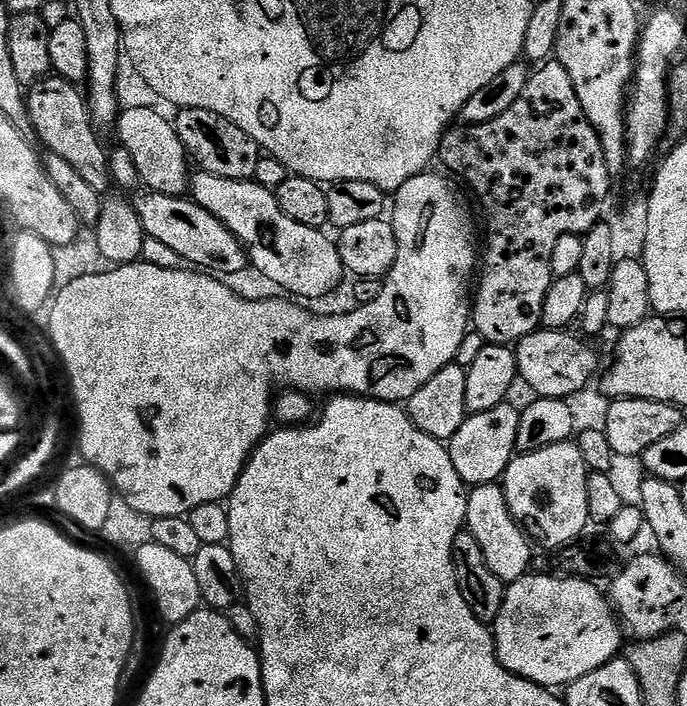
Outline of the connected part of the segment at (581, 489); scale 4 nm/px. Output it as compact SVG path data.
M574 442L517 454L508 463L508 469L502 477L502 487L510 514L539 547L541 544L544 548L563 549L579 541L576 539L583 534L584 527L589 527L586 506L588 474L582 450L578 450Z

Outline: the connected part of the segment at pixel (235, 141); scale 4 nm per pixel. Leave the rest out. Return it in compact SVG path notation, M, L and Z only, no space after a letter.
M182 108L175 122L176 133L189 157L196 160L199 171L209 172L218 178L231 180L251 180L260 168L262 149L246 130L238 130L230 118L222 118L222 114L214 114L214 110L198 110Z

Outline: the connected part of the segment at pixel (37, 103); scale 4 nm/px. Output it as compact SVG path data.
M50 76L31 87L27 95L27 102L39 141L45 144L48 148L47 151L55 156L65 158L66 162L70 162L78 170L78 174L90 186L94 186L96 192L101 194L107 193L106 190L108 188L111 189L113 185L112 176L109 174L108 150L107 147L104 148L102 146L94 130L95 123L83 91L68 80L57 76Z

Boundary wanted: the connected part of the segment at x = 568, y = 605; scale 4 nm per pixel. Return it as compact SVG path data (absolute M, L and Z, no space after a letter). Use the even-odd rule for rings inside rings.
M529 574L513 584L507 585L502 610L498 610L498 618L494 625L496 638L496 657L508 672L529 680L549 690L564 690L568 685L578 682L578 678L586 678L594 670L606 666L617 659L625 647L625 633L610 603L588 578L571 574L564 576L535 576Z

